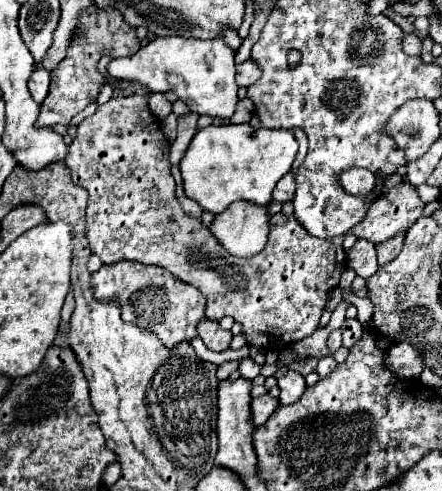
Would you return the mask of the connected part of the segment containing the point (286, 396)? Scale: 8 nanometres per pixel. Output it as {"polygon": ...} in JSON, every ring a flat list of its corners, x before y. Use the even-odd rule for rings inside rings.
{"polygon":[[287,371,283,377,277,379,277,385,281,389,279,401,283,405,291,405,291,403,299,401,301,395,303,395,303,391,305,391,305,379,297,371]]}

